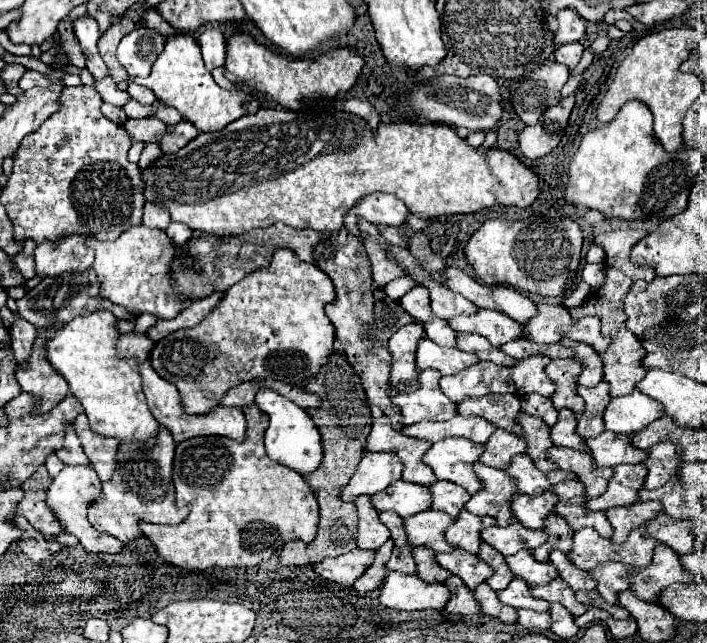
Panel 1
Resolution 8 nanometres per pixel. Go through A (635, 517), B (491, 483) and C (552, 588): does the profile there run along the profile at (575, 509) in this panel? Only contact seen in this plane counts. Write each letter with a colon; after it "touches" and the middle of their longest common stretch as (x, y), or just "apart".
A: touches (610, 524)
B: apart
C: apart

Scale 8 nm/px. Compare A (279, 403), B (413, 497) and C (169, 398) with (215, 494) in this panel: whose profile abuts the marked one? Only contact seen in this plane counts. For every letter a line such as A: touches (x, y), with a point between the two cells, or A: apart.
A: touches (265, 447)
B: apart
C: touches (221, 435)

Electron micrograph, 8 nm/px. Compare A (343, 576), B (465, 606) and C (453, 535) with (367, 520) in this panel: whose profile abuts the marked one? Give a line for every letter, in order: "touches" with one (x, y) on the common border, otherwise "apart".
A: touches (366, 548)
B: apart
C: apart

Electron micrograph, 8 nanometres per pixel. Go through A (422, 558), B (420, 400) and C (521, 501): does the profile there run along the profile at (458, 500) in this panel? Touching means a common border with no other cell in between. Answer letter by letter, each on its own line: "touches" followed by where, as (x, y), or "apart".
A: apart
B: apart
C: apart

